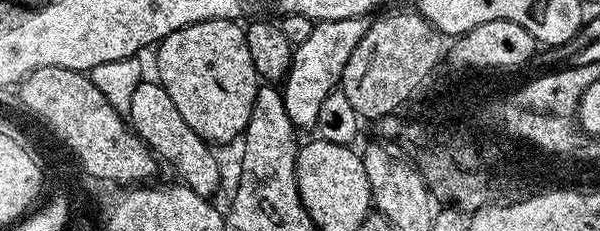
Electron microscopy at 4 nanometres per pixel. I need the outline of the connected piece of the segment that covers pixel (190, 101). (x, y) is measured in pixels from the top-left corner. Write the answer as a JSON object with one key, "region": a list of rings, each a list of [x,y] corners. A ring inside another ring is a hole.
{"region":[[[207,20],[206,22],[200,22],[199,24],[191,24],[187,28],[179,28],[179,32],[171,32],[171,36],[167,36],[166,38],[163,39],[163,41],[158,42],[155,47],[155,53],[157,53],[157,74],[155,74],[156,81],[161,83],[161,87],[165,89],[165,91],[167,92],[167,96],[171,96],[171,101],[174,102],[175,108],[179,108],[179,113],[183,115],[183,120],[187,120],[187,125],[189,125],[190,128],[195,128],[195,132],[199,137],[201,137],[201,139],[203,139],[204,142],[210,144],[218,144],[217,142],[235,141],[234,143],[236,143],[238,139],[240,139],[242,135],[244,135],[245,129],[247,128],[247,124],[251,120],[251,108],[253,107],[253,103],[252,101],[249,100],[252,100],[252,98],[254,98],[254,96],[256,96],[257,94],[257,86],[253,85],[253,83],[256,83],[258,81],[258,77],[257,77],[257,73],[255,72],[255,64],[251,64],[251,51],[247,49],[247,36],[245,35],[245,26],[242,25],[241,22],[232,22],[231,20]],[[220,82],[253,82],[253,83],[251,84],[251,86],[247,87],[246,90],[244,90],[244,88],[241,86],[220,86]],[[244,94],[246,94],[246,99],[249,100],[245,100],[245,103],[243,103],[242,106],[240,106],[241,97],[243,97]]]}

